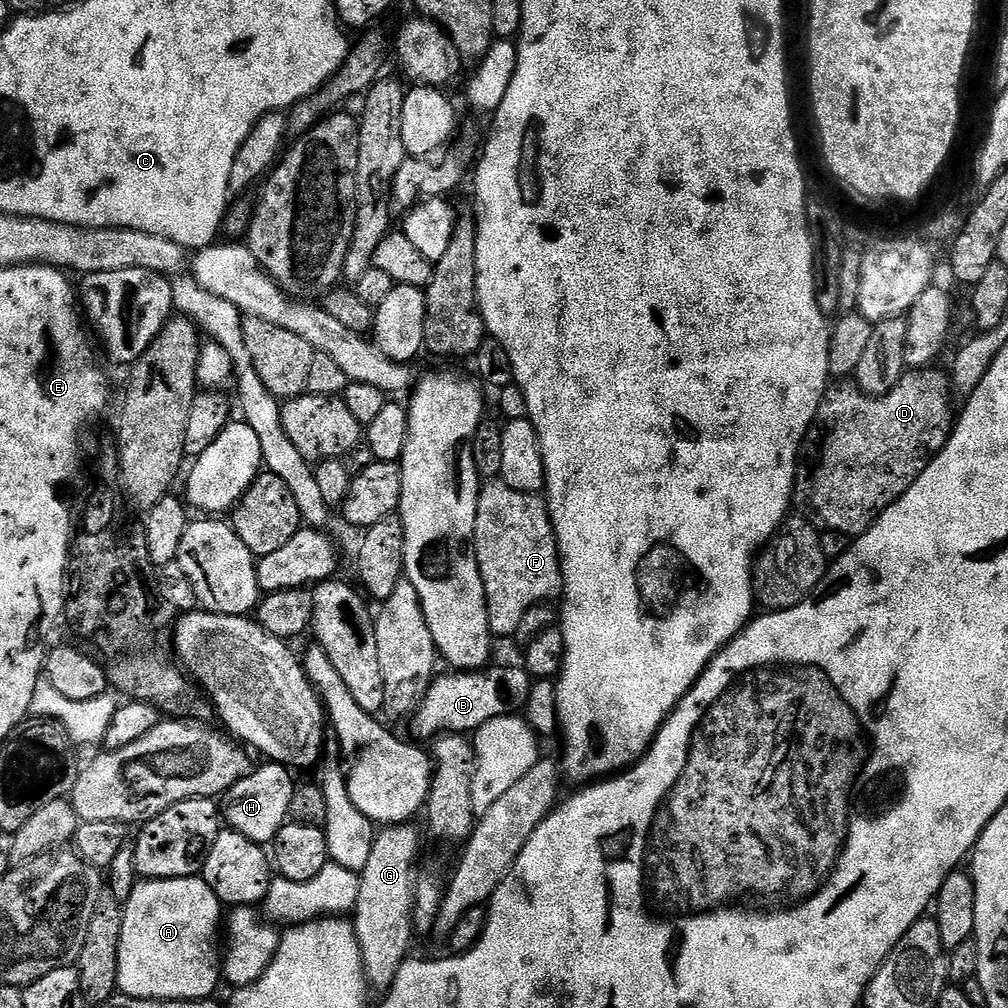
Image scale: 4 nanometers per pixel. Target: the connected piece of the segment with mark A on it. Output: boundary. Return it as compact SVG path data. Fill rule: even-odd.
M197 874L194 876L183 876L182 878L166 878L165 880L145 880L141 879L135 886L134 890L130 894L130 898L123 901L122 907L124 909L124 917L122 918L122 938L118 942L118 982L116 983L117 989L125 996L133 996L139 1000L201 1000L207 996L212 996L215 993L215 988L222 984L222 968L218 963L218 952L216 956L216 935L221 935L222 932L222 916L220 920L220 911L222 911L222 905L220 900L214 894L214 890L210 890L210 886L204 880L203 875Z

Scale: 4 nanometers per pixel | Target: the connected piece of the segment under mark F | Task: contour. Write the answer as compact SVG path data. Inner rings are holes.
M499 478L489 479L480 489L472 545L486 590L493 637L512 638L531 607L555 601L555 596L557 599L563 593L564 575L560 569L556 531L543 495L514 490L514 486L506 486Z

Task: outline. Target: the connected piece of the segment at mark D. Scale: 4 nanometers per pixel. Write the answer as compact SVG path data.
M936 366L905 371L904 377L898 382L898 386L894 386L894 390L890 390L890 394L886 394L885 396L868 396L855 382L833 383L825 390L822 402L818 406L818 414L814 418L811 429L804 436L804 443L800 449L800 458L796 465L795 507L799 509L807 520L812 521L817 529L825 532L841 532L849 536L849 538L860 536L895 500L900 500L902 494L906 494L906 490L910 490L910 486L920 477L922 470L926 470L929 462L944 449L946 442L952 437L954 427L952 396L954 397L954 389L949 377L945 373L943 376L936 369Z

